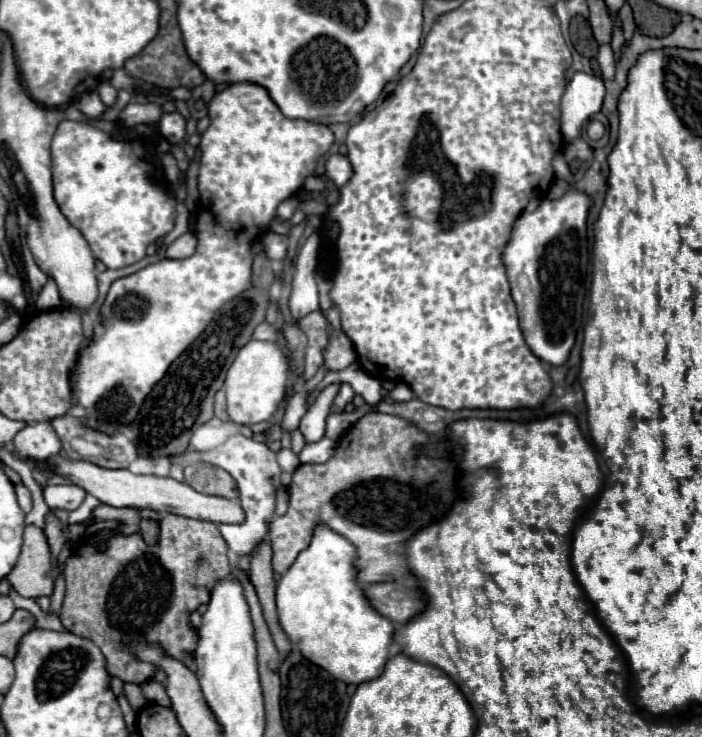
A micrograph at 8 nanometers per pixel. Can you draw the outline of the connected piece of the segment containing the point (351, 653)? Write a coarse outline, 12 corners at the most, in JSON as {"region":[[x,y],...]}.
{"region":[[326,524],[282,574],[280,624],[346,684],[384,672],[396,626]]}

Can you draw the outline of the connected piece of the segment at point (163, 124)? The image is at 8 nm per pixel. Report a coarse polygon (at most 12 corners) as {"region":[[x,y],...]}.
{"region":[[178,112],[160,118],[160,134],[184,144],[186,120]]}

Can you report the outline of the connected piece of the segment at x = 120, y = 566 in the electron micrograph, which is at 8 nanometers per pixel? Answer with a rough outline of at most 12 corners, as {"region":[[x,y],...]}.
{"region":[[178,514],[160,538],[82,544],[62,626],[92,638],[122,682],[194,654],[190,614],[224,578],[212,522]]}

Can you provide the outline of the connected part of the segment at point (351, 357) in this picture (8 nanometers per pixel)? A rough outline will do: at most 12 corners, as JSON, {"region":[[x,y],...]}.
{"region":[[332,330],[324,366],[340,371],[356,362],[350,338]]}

